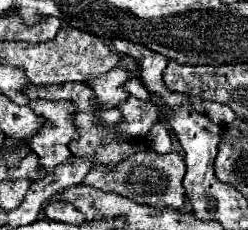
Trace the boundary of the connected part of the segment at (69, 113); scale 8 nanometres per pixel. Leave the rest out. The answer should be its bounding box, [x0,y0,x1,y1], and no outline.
[28,99,78,173]

